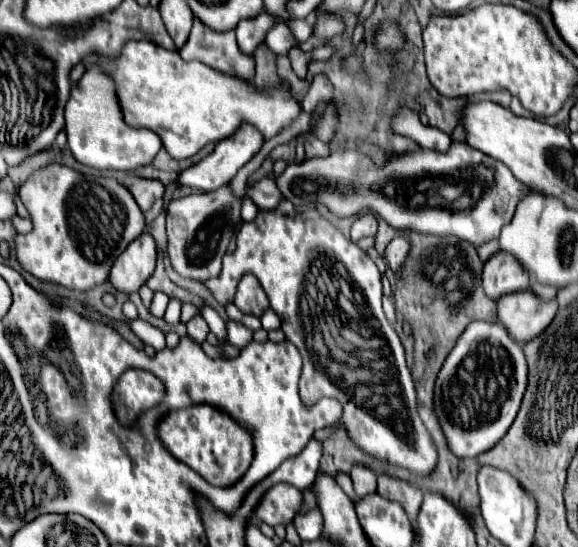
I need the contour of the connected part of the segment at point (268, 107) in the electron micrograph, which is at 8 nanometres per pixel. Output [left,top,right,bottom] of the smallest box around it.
[82,40,302,160]

